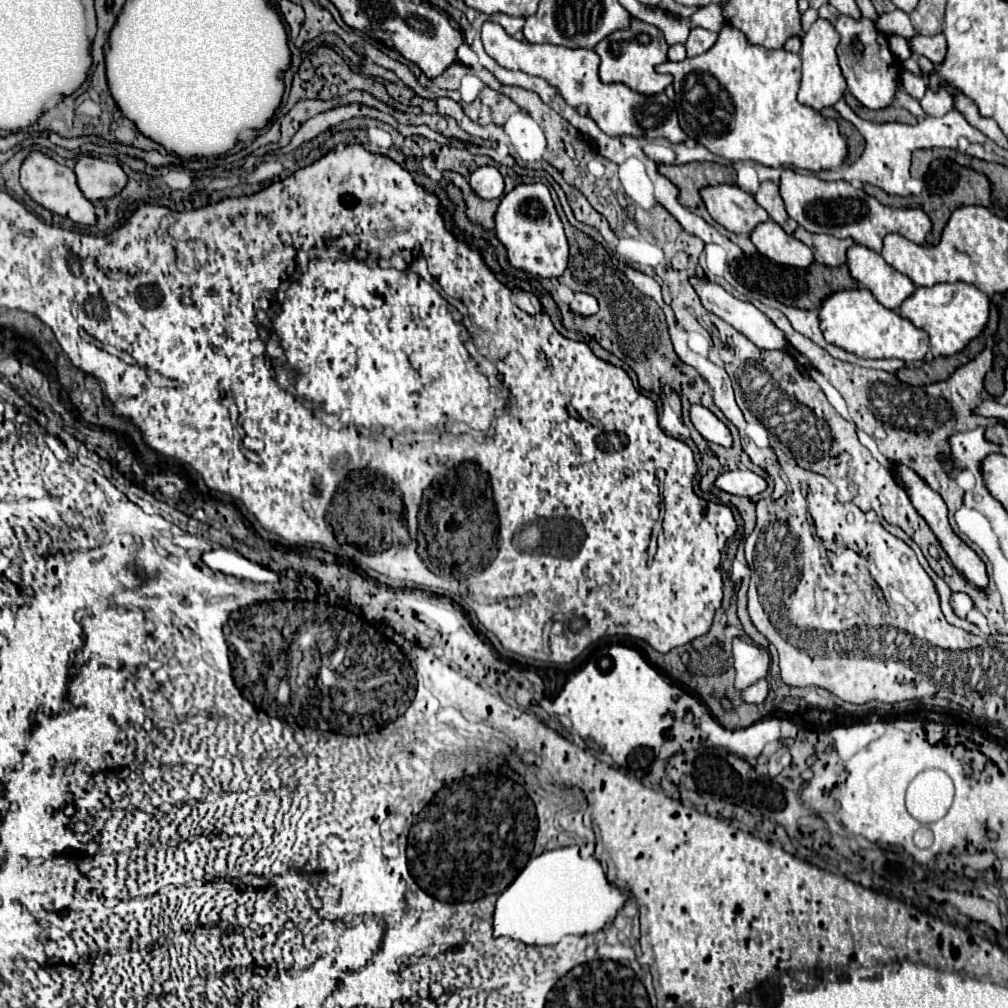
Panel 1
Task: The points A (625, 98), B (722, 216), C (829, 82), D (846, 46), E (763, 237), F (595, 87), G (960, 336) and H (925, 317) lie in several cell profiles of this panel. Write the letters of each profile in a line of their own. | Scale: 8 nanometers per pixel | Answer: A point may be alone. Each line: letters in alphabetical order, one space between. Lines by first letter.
A F
B
C
D
E
G H

